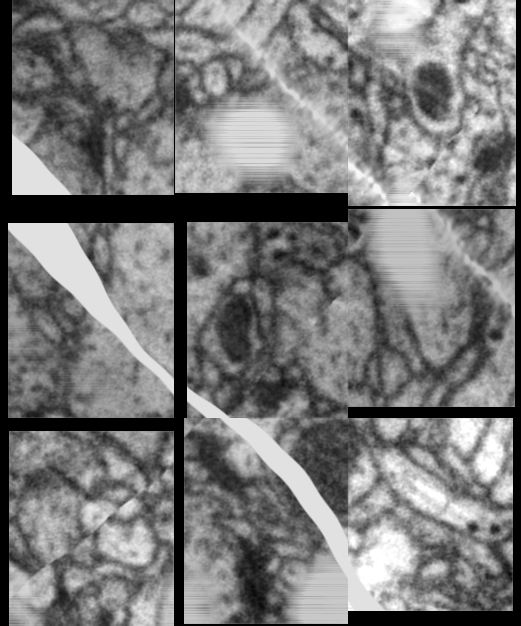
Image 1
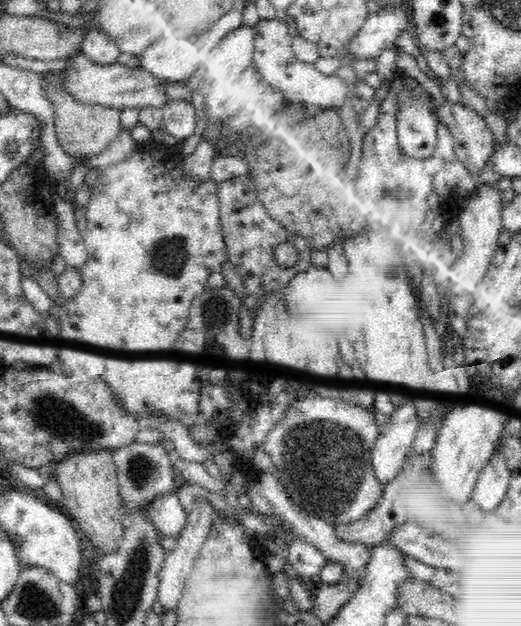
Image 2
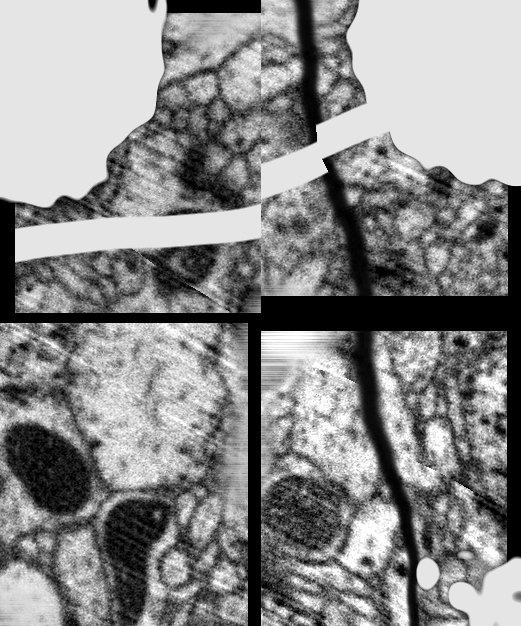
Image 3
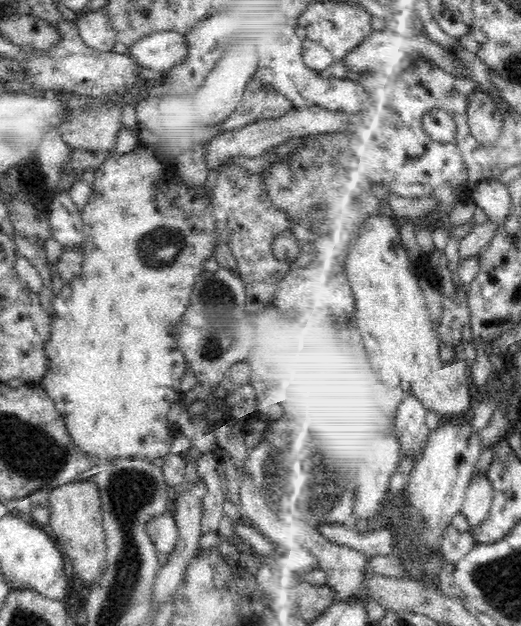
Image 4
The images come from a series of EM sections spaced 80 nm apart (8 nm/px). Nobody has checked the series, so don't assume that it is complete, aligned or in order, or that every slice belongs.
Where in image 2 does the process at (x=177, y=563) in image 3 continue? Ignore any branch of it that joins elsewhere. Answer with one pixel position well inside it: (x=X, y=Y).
(x=166, y=512)

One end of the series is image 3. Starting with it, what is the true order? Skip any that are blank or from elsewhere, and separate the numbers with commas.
3, 4, 2, 1

